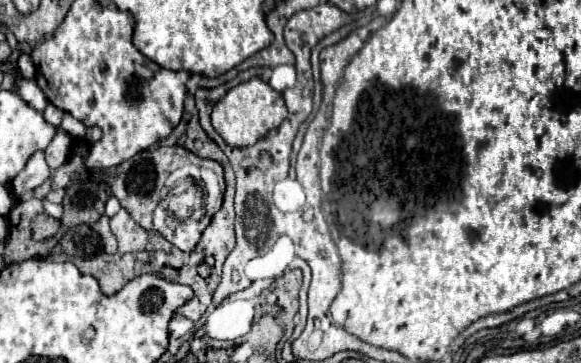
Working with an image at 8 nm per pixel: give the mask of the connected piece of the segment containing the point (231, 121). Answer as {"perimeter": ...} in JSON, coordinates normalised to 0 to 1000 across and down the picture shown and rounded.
{"perimeter":[[[446,212],[429,218],[408,240],[401,240],[398,251],[391,251],[391,262],[370,289],[370,300],[363,311],[370,361],[387,383],[391,399],[401,399],[401,405],[435,399],[460,361],[477,355],[491,322],[494,322],[494,295],[491,295],[487,262],[470,251],[463,240],[463,229],[449,223]]]}

